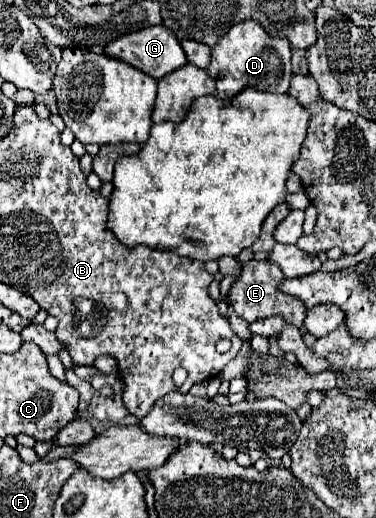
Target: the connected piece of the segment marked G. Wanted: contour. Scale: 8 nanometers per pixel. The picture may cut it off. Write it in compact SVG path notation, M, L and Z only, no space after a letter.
M162 24L154 26L154 28L142 28L138 32L130 32L126 36L120 36L118 40L114 40L106 46L106 54L132 64L134 68L150 74L156 80L160 80L168 72L172 72L172 70L176 70L176 68L180 68L188 62L178 38L174 36L174 32L170 32L170 28L166 28Z

